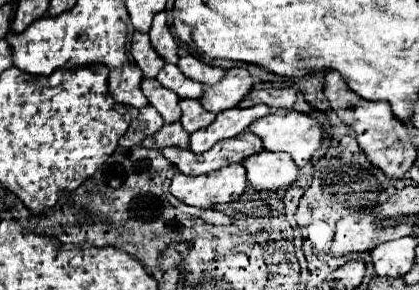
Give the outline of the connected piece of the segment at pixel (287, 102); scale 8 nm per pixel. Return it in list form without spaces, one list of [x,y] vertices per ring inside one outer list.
[[[287,86],[287,88],[269,88],[269,90],[251,90],[241,102],[239,108],[249,108],[255,104],[267,104],[269,108],[293,108],[297,100],[297,92],[295,88]]]

